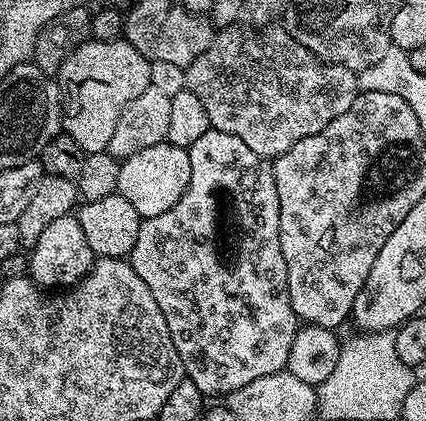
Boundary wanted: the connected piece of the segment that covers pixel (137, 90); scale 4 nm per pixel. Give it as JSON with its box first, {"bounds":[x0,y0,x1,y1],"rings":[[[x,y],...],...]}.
{"bounds":[57,39,151,153],"rings":[[[89,39],[84,45],[77,47],[77,51],[69,55],[69,59],[65,59],[57,74],[57,84],[61,94],[62,132],[71,136],[84,153],[101,153],[109,147],[109,139],[113,139],[113,130],[117,128],[117,119],[121,119],[121,111],[125,111],[125,107],[133,103],[133,99],[141,95],[141,91],[150,87],[151,62],[125,39],[109,42]]]}

